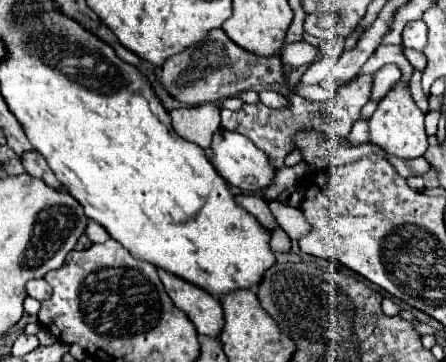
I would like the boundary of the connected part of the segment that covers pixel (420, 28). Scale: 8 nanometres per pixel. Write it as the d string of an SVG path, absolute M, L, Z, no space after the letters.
M411 21L403 29L403 47L423 51L427 47L427 25L423 21Z

